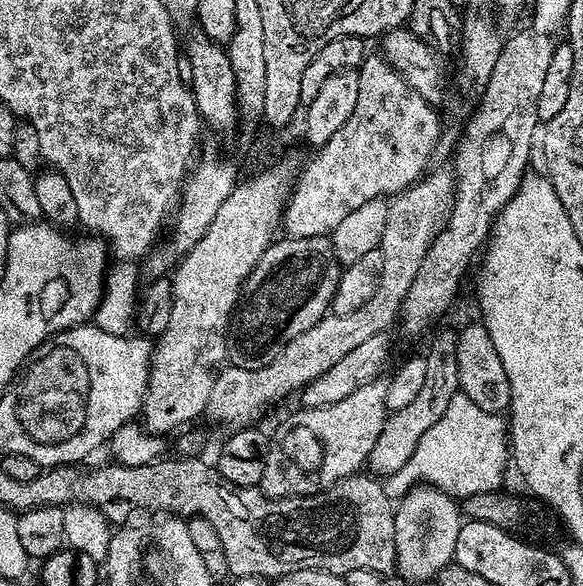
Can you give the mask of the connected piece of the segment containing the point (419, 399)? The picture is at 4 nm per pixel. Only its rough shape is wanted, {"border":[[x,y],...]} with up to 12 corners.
{"border":[[457,330],[423,354],[426,376],[393,409],[368,456],[377,478],[402,471],[460,392]]}

